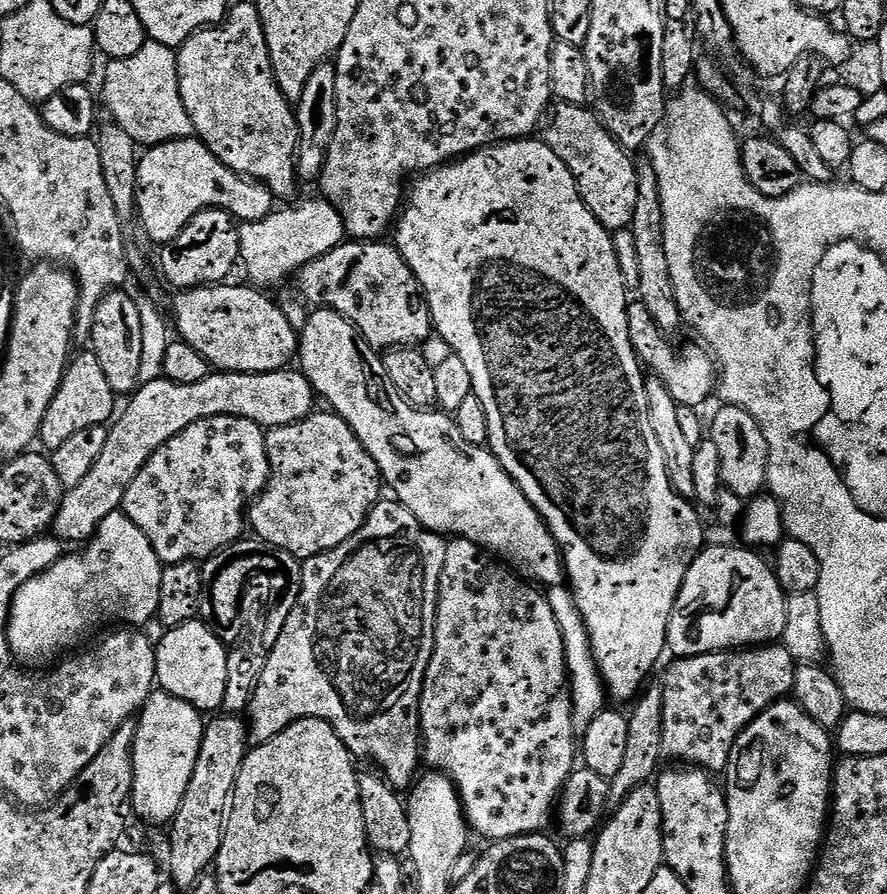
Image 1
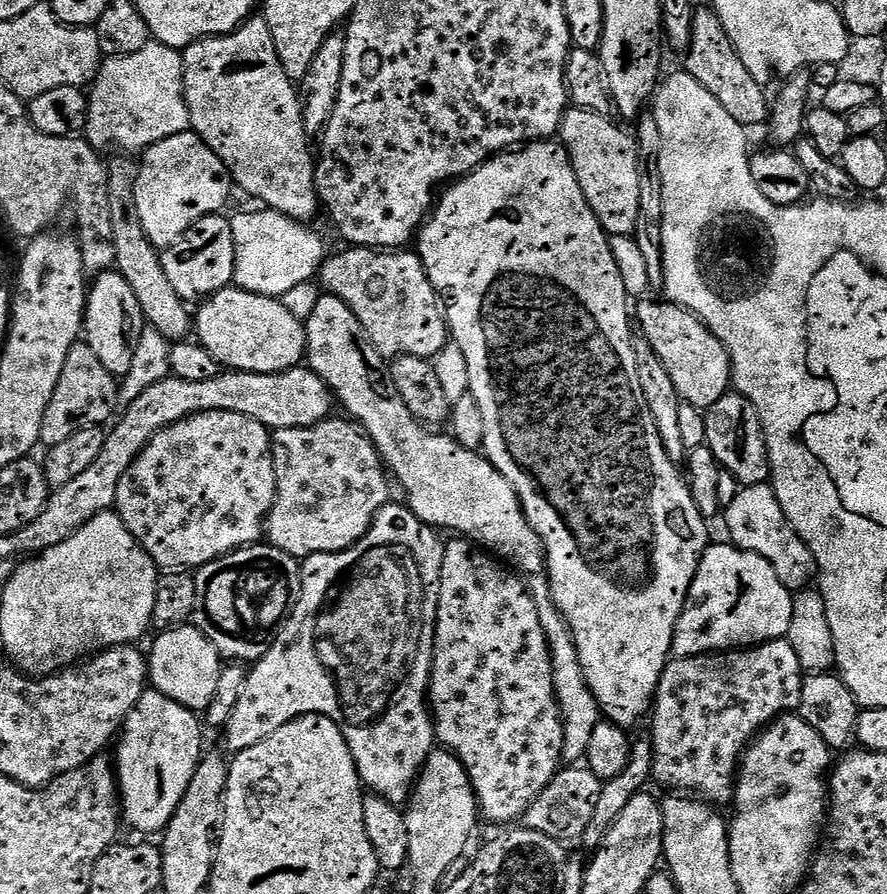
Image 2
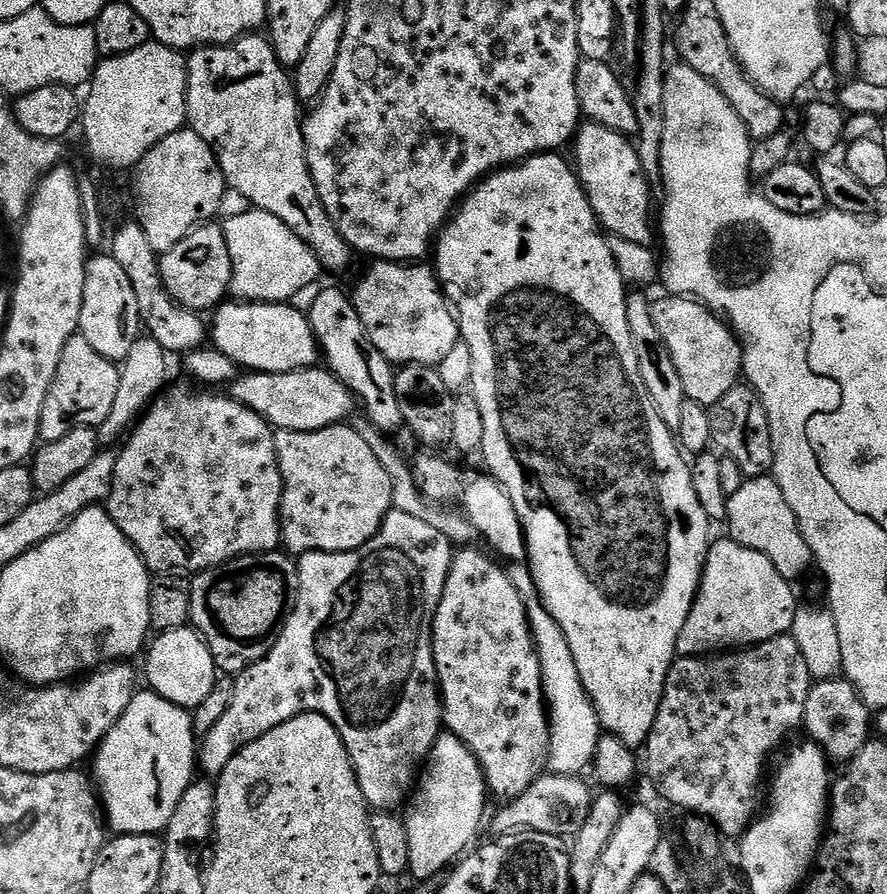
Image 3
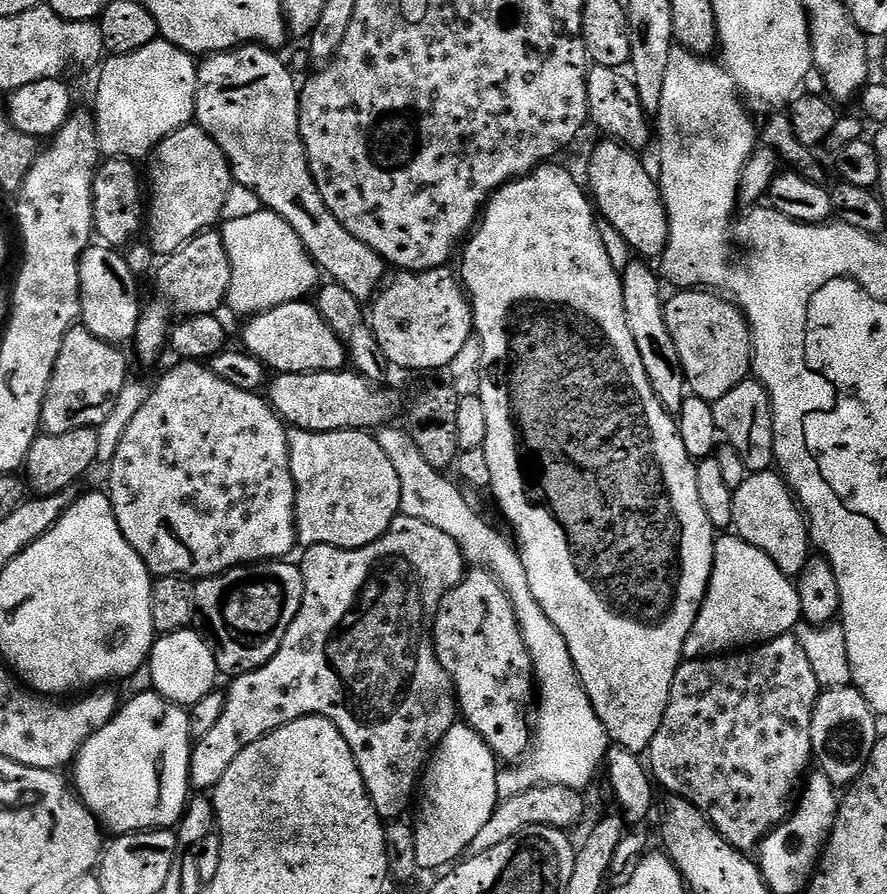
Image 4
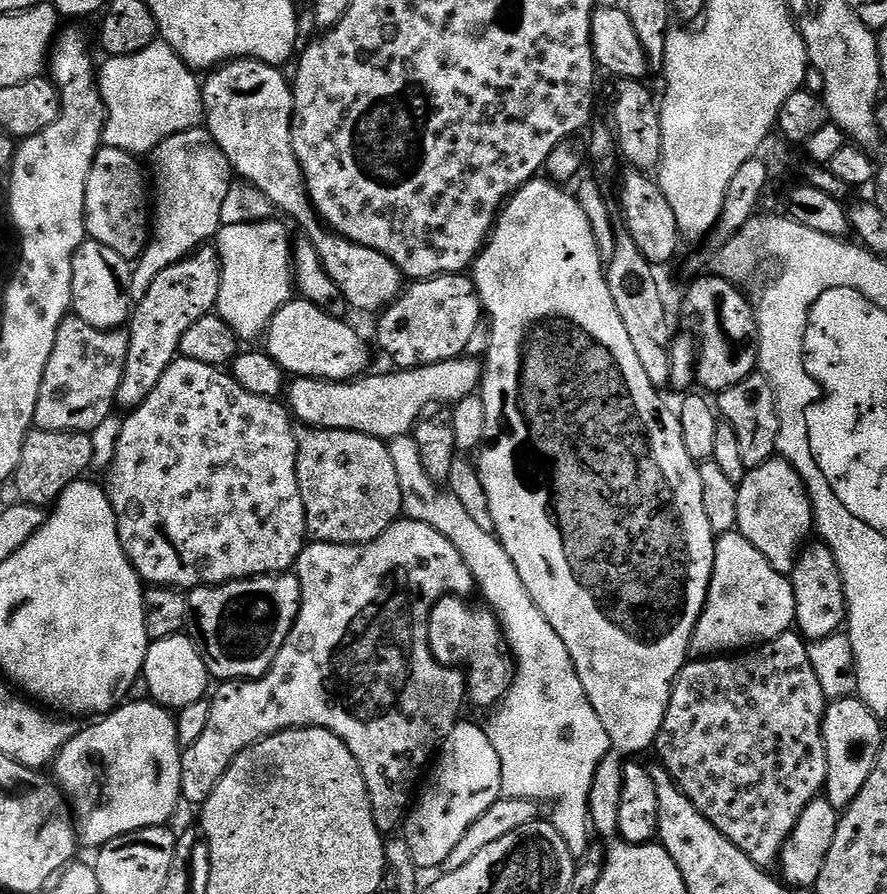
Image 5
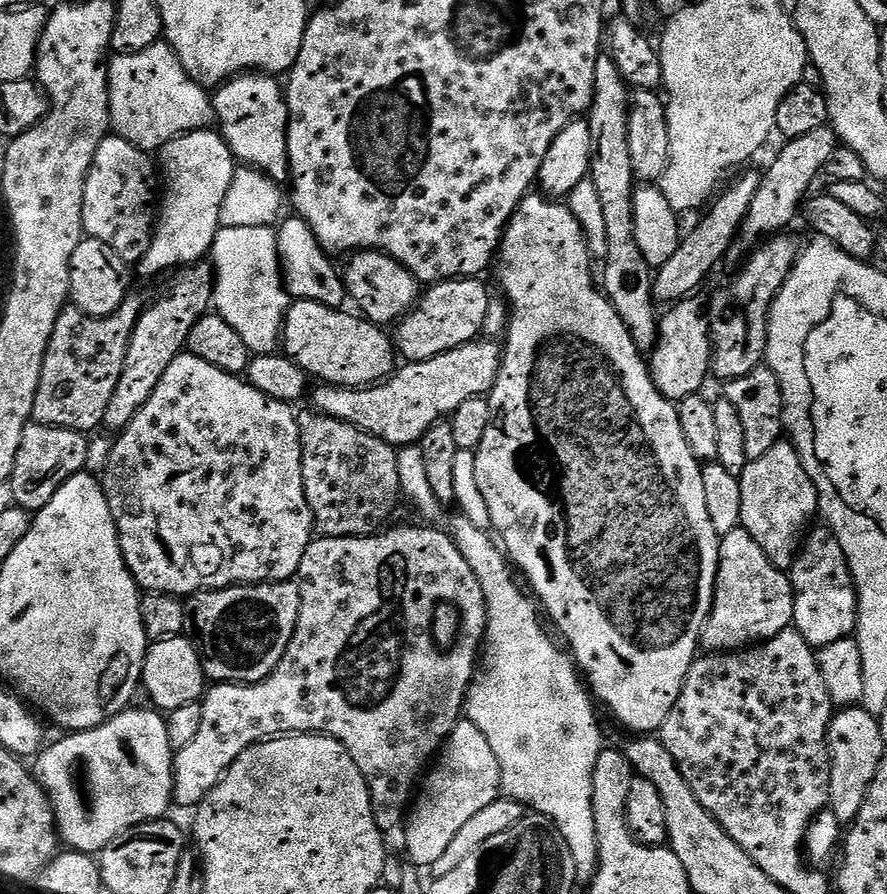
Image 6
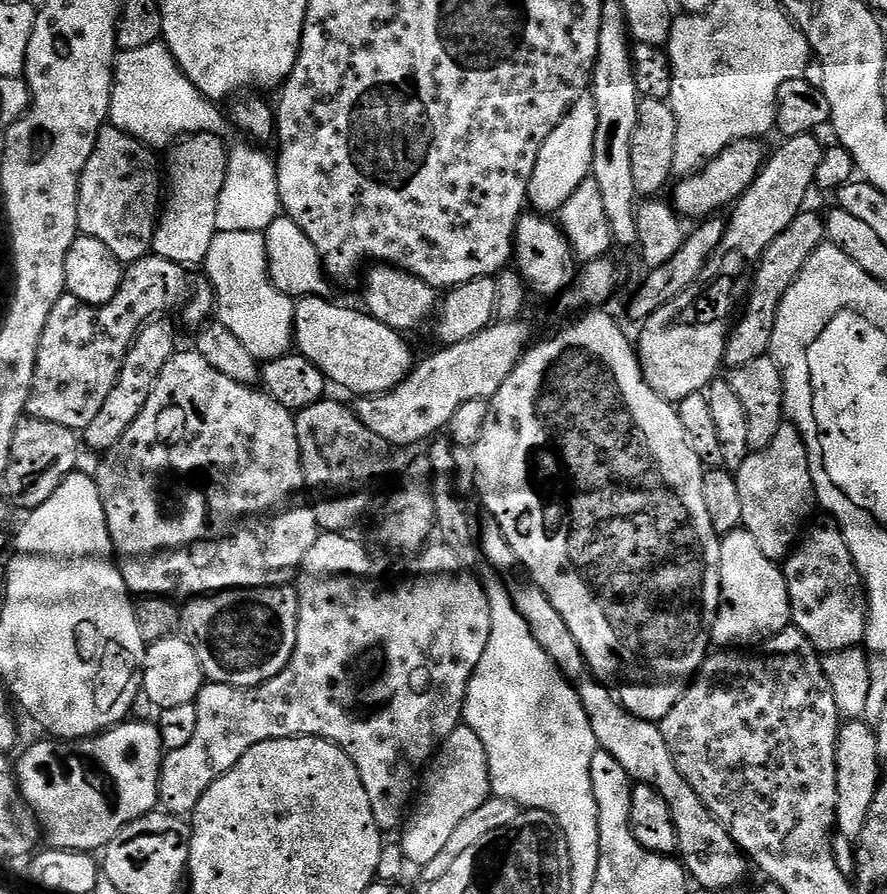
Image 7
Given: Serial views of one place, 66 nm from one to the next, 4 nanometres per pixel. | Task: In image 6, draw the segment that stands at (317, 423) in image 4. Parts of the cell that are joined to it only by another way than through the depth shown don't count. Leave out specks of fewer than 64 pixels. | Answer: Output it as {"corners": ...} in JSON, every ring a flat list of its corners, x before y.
{"corners":[[477,338,470,344,463,344,446,354,438,354,438,358,430,358,426,362,405,363,397,367,387,380,367,388,341,388,339,386,320,386,312,396,311,407,330,418,338,418,366,434,374,434,374,438,382,438,382,442,391,444,397,450,403,450,407,444,419,445,420,439,440,420,451,417,452,413,462,406,462,402,470,402,475,396,487,397,496,380,500,376,500,357,502,348,495,339]]}

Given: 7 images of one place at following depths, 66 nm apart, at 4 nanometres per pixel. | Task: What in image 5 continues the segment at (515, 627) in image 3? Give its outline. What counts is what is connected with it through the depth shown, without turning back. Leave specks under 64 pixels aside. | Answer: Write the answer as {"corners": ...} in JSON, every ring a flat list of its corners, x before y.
{"corners":[[444,596,437,602,428,619,428,641,439,664,463,671,467,699,480,708,492,710,503,700,512,684,514,660,495,612,483,603,471,604,470,601,462,596]]}

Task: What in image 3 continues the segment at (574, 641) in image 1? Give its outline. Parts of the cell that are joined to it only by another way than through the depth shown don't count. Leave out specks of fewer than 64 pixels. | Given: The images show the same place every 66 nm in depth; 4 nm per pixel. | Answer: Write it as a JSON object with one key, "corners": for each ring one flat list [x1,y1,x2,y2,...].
{"corners":[[516,562,507,569,507,574,510,582,514,582,518,594,522,594,528,611,528,621,532,623,532,637,536,639,536,650,540,654,540,669,550,730,548,764,553,773,561,776,583,773,583,768,587,769,591,765,602,735,596,708,582,686,578,666,574,666,574,654,570,654,570,642,566,642,566,634,562,634,562,626,554,622,554,618,540,600,531,568,527,563]]}

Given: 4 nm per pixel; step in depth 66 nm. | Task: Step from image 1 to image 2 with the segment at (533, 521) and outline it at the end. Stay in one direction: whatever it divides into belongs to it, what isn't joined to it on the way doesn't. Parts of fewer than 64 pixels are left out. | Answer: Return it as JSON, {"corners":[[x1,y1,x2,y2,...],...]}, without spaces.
{"corners":[[320,294,316,305,308,312,308,320,306,316,304,333,308,339,307,367,311,368,314,374,318,374,322,382,326,382,339,407,341,404,349,412,347,415,366,433,384,461,385,469,404,487,404,492,408,495,407,507,411,508,417,518,429,528,437,530,449,528,452,534,459,534,477,545,486,546,493,557,499,558,509,569,525,577,536,576,539,572,541,575,546,568,544,543,530,526,524,509,520,507,520,499,514,486,510,486,510,482,506,482,503,474,479,451,466,450,466,446,462,446,450,434,444,433,443,436,440,433,443,431,433,430,421,424,414,418,414,414,410,414,406,402,402,402,394,386,385,357,380,356,370,342,354,310,350,310,350,306,342,302,342,298]]}

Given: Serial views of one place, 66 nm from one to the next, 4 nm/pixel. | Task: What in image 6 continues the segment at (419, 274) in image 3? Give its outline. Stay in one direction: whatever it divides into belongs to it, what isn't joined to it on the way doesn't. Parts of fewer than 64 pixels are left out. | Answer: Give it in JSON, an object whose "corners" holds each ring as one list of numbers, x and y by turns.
{"corners":[[461,278,431,285,417,300,415,308,395,325,394,347,399,359,410,364,426,362,477,339,490,299,490,292,482,281,480,278]]}

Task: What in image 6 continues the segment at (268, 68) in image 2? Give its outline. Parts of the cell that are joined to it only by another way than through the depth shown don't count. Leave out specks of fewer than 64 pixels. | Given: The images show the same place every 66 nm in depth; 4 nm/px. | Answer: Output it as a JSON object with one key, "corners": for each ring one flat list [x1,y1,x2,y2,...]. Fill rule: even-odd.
{"corners":[[241,74,225,80,212,96,212,111,218,131,225,144,241,165,255,168,277,182,287,181,288,175,288,101,283,87,275,84,268,74],[367,250,351,253,347,260,348,265,343,265,342,268,344,292,356,303,357,309,355,308,355,311,363,319,369,320,372,324,392,326,415,308,417,300,422,295,422,285,414,274,410,274,410,270,406,270,406,266,402,266,397,260,386,255,385,252,369,252]]}

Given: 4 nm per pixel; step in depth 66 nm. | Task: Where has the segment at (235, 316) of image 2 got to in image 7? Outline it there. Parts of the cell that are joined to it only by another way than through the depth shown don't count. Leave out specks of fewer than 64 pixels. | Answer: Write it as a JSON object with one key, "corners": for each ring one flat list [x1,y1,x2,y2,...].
{"corners":[[324,296,297,299,294,344,299,355,312,362,333,385,353,392,356,398,377,396,394,390,412,371,412,348,401,333,356,308,331,304]]}

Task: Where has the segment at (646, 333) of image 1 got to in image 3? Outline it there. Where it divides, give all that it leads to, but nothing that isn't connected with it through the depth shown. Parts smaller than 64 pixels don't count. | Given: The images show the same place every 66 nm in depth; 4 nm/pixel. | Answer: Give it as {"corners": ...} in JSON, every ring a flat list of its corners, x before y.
{"corners":[[664,294,661,297,661,300,651,301,654,326,658,326,658,334,662,334,662,342,666,342,666,350,670,350,670,358,674,358,678,378,682,378,685,397,709,409,714,402,718,402,718,398,730,394,730,390,741,383,744,371,744,350,740,346,740,341,736,339,735,332,711,308,686,296]]}

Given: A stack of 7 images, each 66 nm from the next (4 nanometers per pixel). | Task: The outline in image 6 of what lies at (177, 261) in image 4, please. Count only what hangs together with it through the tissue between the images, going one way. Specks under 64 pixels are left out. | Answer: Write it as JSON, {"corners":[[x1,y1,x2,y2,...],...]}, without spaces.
{"corners":[[208,262,188,264,185,268,173,271,161,300,156,300,145,307,144,313,134,326,134,334,130,338,130,346,126,350,126,362,122,366,122,378,118,378,118,386,114,386,114,398,110,398,110,406,106,406,103,427,109,433,119,434,150,402,150,394,158,390,158,382,162,382,162,374,166,374,170,362,185,351,190,330,209,311,213,303,213,265]]}

